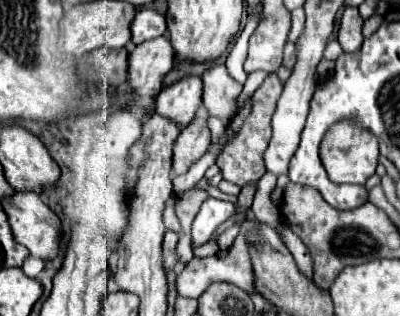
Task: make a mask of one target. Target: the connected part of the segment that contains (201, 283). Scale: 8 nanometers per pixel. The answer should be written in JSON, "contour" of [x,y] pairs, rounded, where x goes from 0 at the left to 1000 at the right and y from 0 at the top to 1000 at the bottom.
{"contour":[[[613,696],[608,703],[608,728],[593,747],[593,759],[578,778],[578,797],[568,816],[543,816],[543,810],[523,810],[523,816],[483,816],[458,861],[443,867],[438,886],[438,911],[443,930],[458,943],[498,943],[508,930],[508,918],[528,899],[528,892],[578,892],[608,918],[628,918],[633,911],[633,861],[628,861],[628,823],[623,823],[623,797],[618,797],[618,766],[613,766],[613,734],[618,728],[643,728],[643,696]]]}

